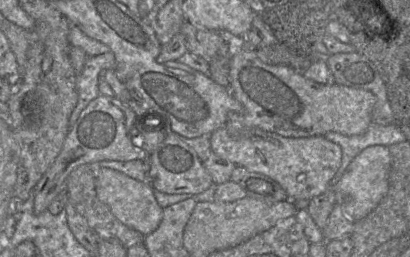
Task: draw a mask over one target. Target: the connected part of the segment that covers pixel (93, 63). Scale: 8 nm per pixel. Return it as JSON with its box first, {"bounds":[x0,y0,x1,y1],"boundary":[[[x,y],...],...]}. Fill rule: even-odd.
{"bounds":[69,51,115,131],"boundary":[[[111,51],[86,59],[83,70],[76,79],[78,101],[69,119],[69,131],[79,117],[78,114],[100,95],[98,89],[100,73],[109,69],[114,70],[115,65],[115,57]]]}

